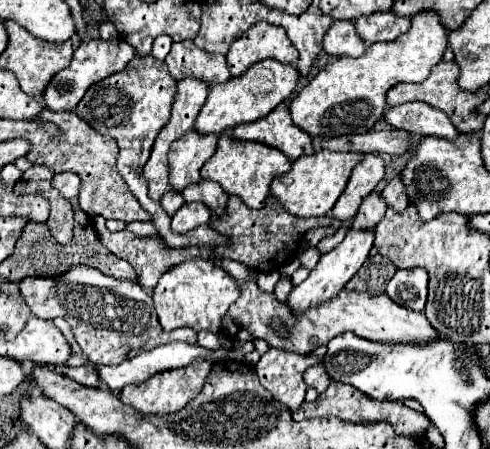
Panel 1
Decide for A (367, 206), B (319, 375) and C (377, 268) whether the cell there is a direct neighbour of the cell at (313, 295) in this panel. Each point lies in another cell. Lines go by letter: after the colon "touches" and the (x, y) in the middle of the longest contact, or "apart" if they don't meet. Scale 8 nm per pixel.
A: touches (361, 228)
B: apart
C: touches (356, 271)

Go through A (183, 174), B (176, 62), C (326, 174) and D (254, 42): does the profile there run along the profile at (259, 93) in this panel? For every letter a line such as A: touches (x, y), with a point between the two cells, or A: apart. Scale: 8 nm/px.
A: touches (205, 133)
B: touches (219, 82)
C: apart
D: touches (263, 59)

